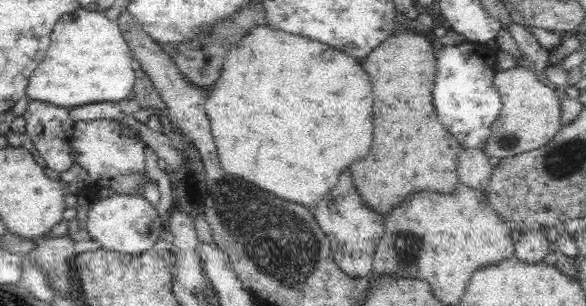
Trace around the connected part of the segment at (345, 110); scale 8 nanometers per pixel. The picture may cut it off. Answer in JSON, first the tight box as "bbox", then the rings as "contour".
{"bbox":[204,25,372,209],"contour":[[[268,25],[252,28],[249,34],[239,41],[238,47],[232,49],[232,53],[223,65],[220,77],[209,88],[204,111],[210,122],[210,131],[220,165],[226,173],[252,181],[256,183],[256,187],[268,193],[274,193],[276,197],[282,197],[286,201],[306,205],[308,209],[316,207],[316,201],[320,201],[334,185],[338,185],[340,173],[346,171],[356,159],[362,159],[372,145],[372,81],[364,73],[362,64],[358,63],[356,58],[341,53],[318,40],[295,36],[282,30],[273,30]]]}

